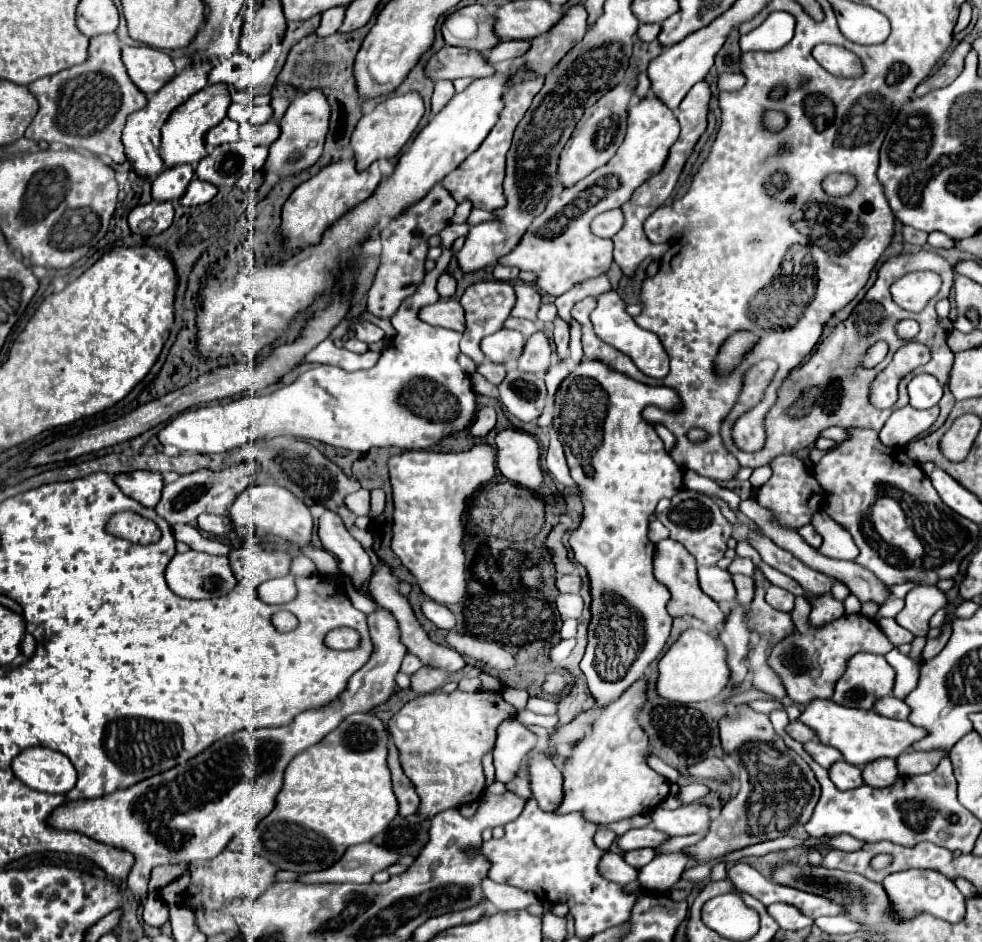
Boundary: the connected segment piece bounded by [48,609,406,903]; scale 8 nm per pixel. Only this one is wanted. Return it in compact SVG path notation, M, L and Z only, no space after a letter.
M380 609L372 615L368 615L368 627L374 641L374 653L370 661L352 675L348 681L348 687L342 691L340 699L336 703L328 703L328 707L320 707L320 711L304 711L292 719L288 727L272 727L272 729L244 729L238 733L232 733L216 743L212 743L206 751L196 755L184 765L176 765L170 771L164 771L160 775L154 775L142 783L136 783L124 791L116 791L112 795L104 795L100 799L92 801L74 801L58 807L50 815L50 823L56 829L70 829L80 831L100 843L114 845L128 849L136 855L136 863L128 875L128 889L136 903L142 903L148 895L148 881L150 871L164 863L194 863L194 861L208 861L216 857L220 851L228 847L228 843L234 839L234 835L244 827L254 827L260 823L276 805L276 795L282 789L282 775L288 763L308 747L316 745L320 739L324 739L332 729L336 729L348 715L352 713L366 713L384 703L390 693L396 687L396 673L400 671L400 663L404 659L406 647L400 643L400 631L398 623L392 617L390 611Z

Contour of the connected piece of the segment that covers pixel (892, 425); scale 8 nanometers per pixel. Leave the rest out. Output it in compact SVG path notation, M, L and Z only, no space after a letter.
M906 405L888 417L886 425L878 433L880 441L888 447L904 447L908 441L924 433L936 421L936 417L938 417L938 407L918 411Z

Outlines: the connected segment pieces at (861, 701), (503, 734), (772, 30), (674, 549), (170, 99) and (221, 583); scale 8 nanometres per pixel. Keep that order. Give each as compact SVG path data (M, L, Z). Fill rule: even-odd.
M856 653L848 661L848 669L836 683L832 701L856 707L874 709L874 703L888 697L894 687L894 669L880 655Z
M504 721L498 727L493 751L496 780L504 784L513 780L528 753L538 745L538 737L520 721Z
M774 11L760 27L740 37L742 51L776 51L794 35L796 19L786 11Z
M664 539L656 545L656 553L654 553L654 577L668 587L670 591L670 601L668 601L668 613L672 617L684 617L686 613L690 617L696 617L704 623L708 623L708 633L718 637L718 629L724 623L724 613L718 607L718 603L714 599L710 599L708 595L704 595L700 591L700 583L696 583L696 559L692 559L692 555L688 555L688 551L684 551L684 545L680 545L678 541L672 539Z
M192 61L186 65L186 69L182 73L178 73L172 81L168 81L156 95L152 95L148 99L148 105L136 113L132 113L128 119L126 119L126 127L124 127L124 133L122 133L122 143L126 147L126 153L128 153L128 159L134 163L134 169L138 175L142 177L148 177L152 179L158 171L162 171L164 163L158 155L158 149L160 149L160 129L162 125L168 121L170 113L180 107L184 101L188 101L194 93L202 91L206 85L208 85L208 71L214 67L212 61Z
M200 551L176 553L172 557L172 561L168 563L164 579L176 595L188 597L188 599L210 599L214 595L226 595L236 585L236 579L228 567L228 557L208 555L208 553L200 553Z

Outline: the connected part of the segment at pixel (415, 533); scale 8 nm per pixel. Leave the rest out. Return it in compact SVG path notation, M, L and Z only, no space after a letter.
M490 443L474 445L464 453L436 453L436 451L404 451L388 461L390 483L394 491L394 527L392 527L392 551L400 557L402 565L418 579L420 589L442 605L458 603L468 593L464 575L464 537L466 537L466 513L470 499L482 485L496 477L494 449Z

